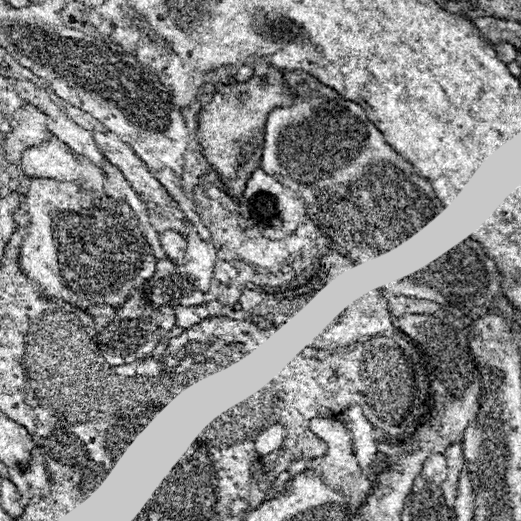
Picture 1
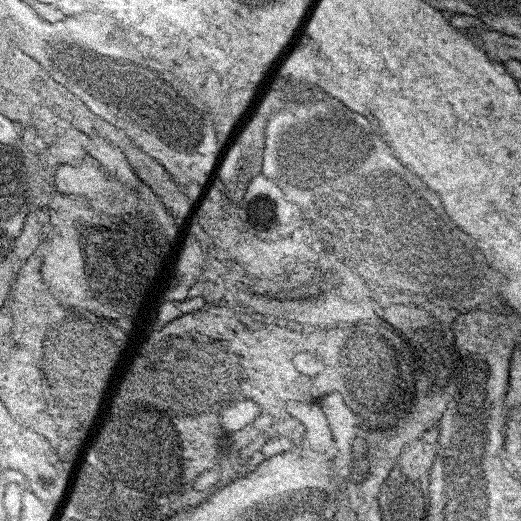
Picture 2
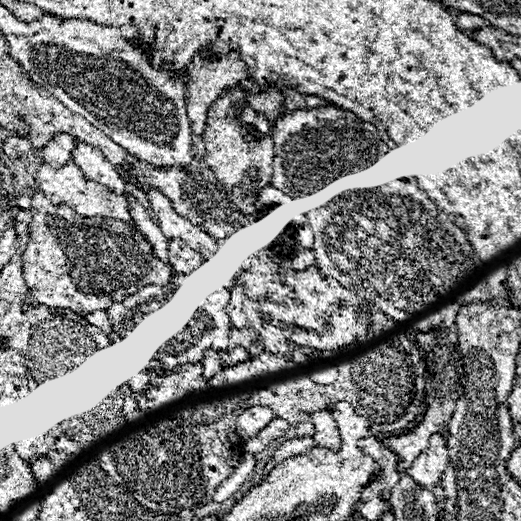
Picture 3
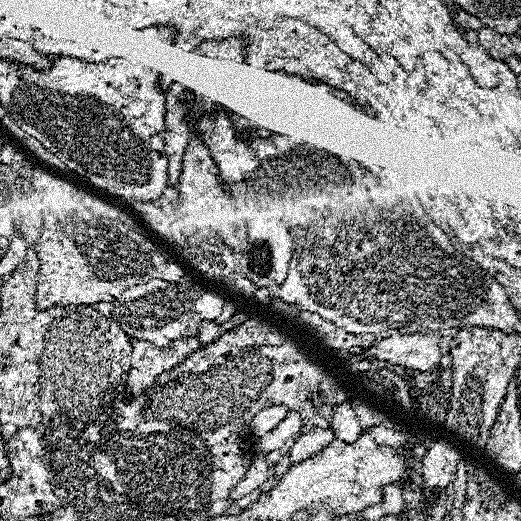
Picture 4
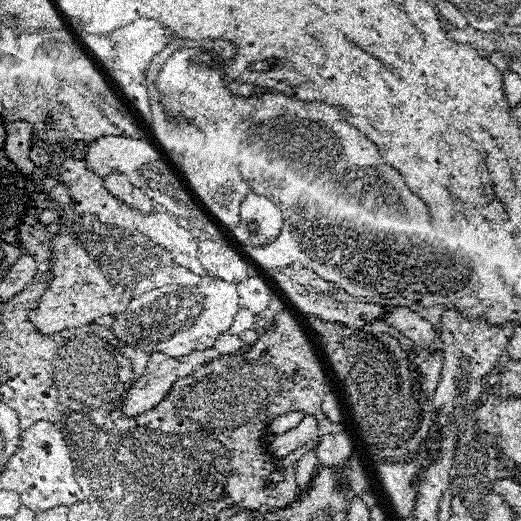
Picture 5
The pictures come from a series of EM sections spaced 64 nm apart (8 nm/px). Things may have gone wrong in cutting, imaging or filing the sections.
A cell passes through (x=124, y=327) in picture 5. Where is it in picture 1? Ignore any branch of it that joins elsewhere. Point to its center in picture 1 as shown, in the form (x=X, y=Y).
(x=188, y=286)

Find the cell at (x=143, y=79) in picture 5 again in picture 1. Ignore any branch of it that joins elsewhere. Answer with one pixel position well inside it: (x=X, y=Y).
(x=98, y=78)

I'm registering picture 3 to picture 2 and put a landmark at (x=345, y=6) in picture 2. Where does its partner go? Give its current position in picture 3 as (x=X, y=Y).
(x=349, y=11)

